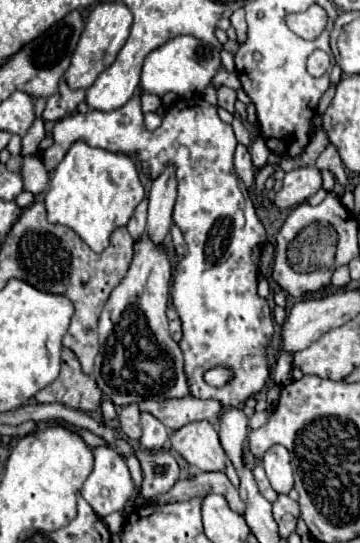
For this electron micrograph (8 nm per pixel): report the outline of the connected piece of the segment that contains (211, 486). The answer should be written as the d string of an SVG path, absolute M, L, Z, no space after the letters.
M201 472L197 476L179 480L167 494L161 494L155 500L147 500L151 504L167 504L167 502L183 502L195 496L207 496L209 492L225 496L231 510L237 514L245 512L245 502L239 498L237 488L225 476L225 472Z

